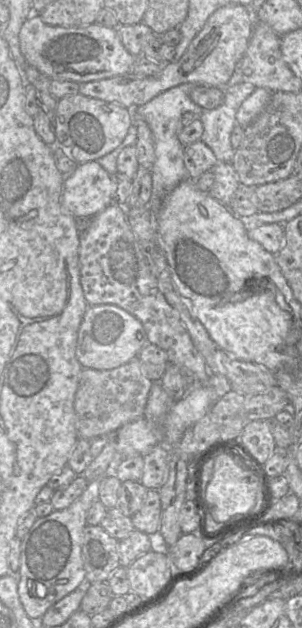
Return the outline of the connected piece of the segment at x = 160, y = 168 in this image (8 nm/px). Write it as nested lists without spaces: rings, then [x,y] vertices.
[[[184,83],[170,88],[134,110],[135,116],[147,123],[154,139],[155,160],[151,168],[152,194],[147,205],[155,213],[160,209],[165,196],[178,184],[189,178],[184,164],[185,147],[180,143],[178,133],[182,128],[181,117],[184,113],[192,112],[199,117],[205,110],[190,98],[190,92],[195,86],[200,85]]]

